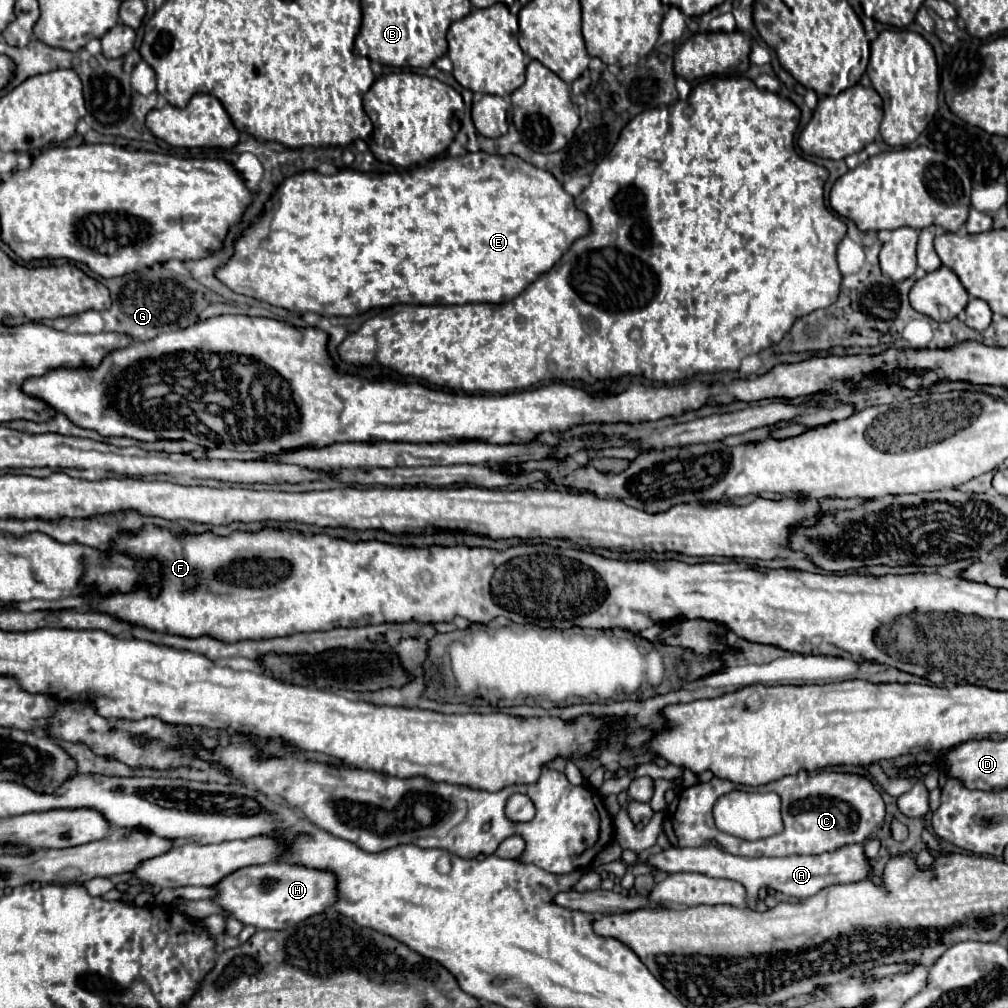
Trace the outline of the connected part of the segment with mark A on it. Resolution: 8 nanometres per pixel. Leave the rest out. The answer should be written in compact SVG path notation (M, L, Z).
M854 843L848 847L840 847L830 853L822 855L788 855L788 857L736 857L730 855L716 845L702 845L694 849L682 849L682 847L670 847L658 855L648 857L648 865L656 867L666 873L686 873L696 871L708 877L722 877L722 879L734 879L744 885L748 891L748 907L754 909L758 891L762 887L773 887L777 892L806 899L816 895L820 889L834 885L834 883L854 883L872 879L872 865L870 859L864 853L862 843Z

